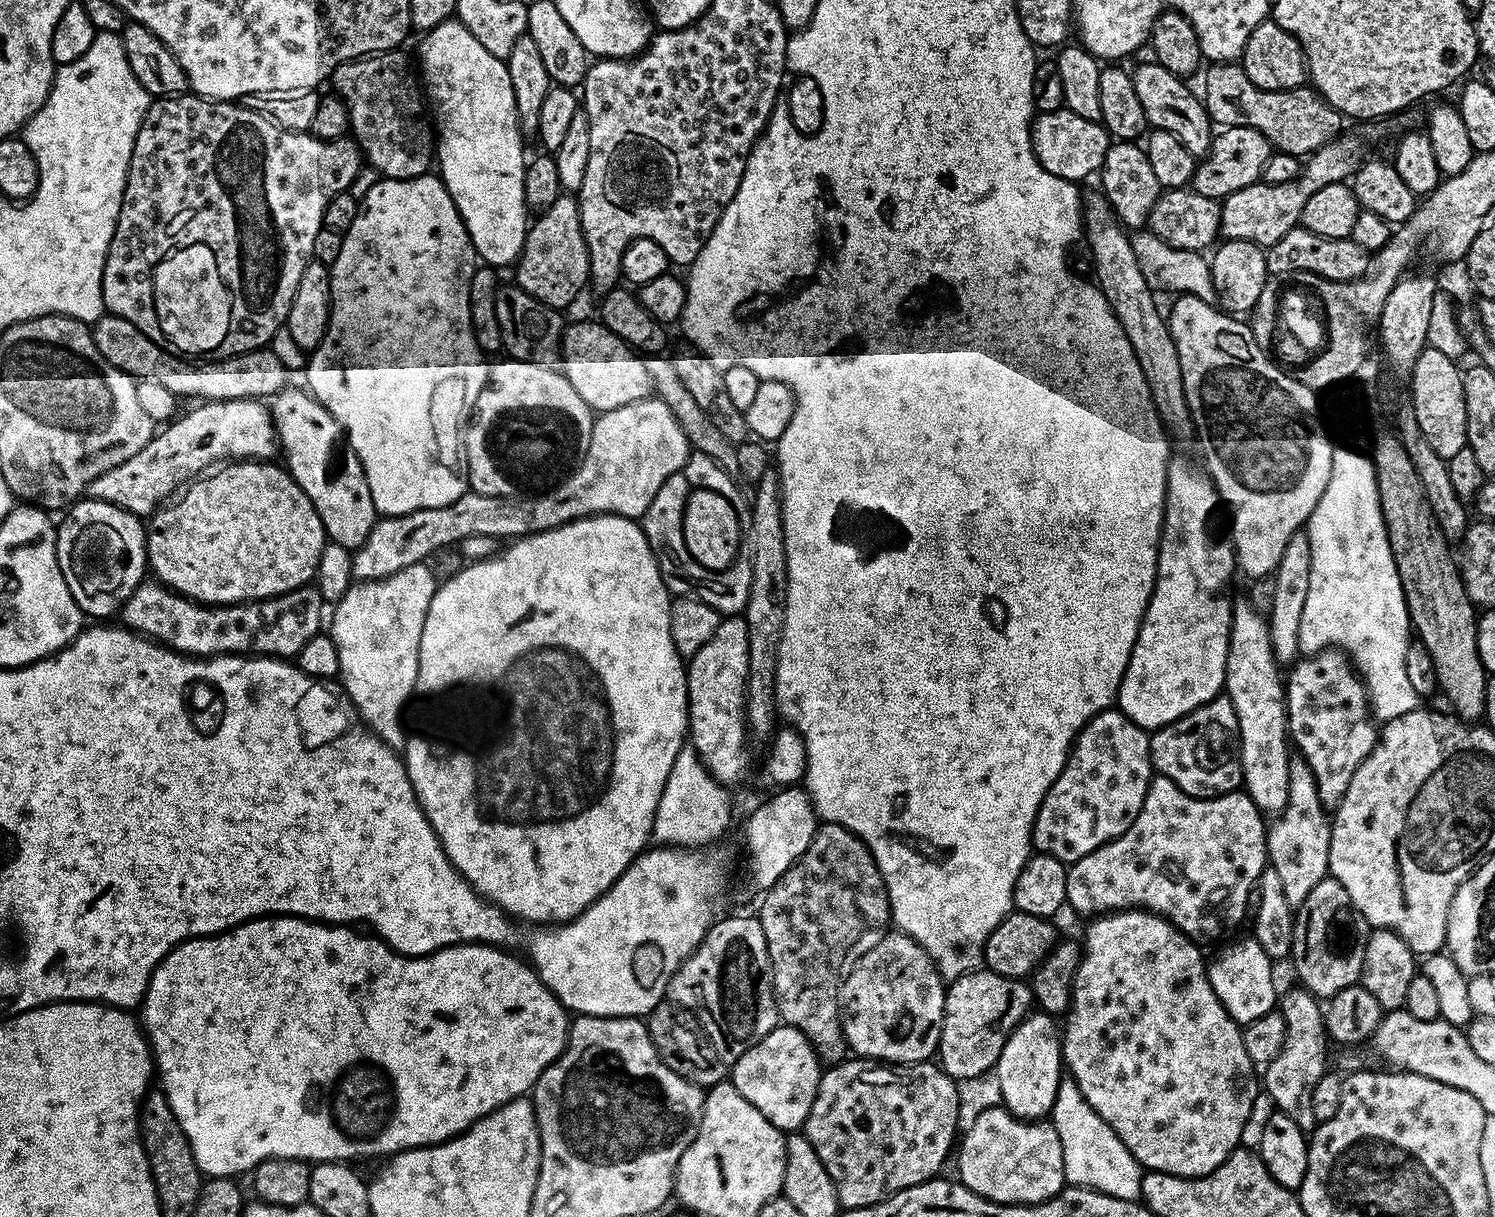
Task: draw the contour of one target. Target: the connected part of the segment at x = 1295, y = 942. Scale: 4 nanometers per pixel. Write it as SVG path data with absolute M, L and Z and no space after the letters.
M1331 878L1318 882L1318 886L1314 886L1310 894L1306 894L1306 902L1302 902L1295 909L1292 921L1290 961L1292 960L1297 974L1300 975L1299 983L1317 998L1330 998L1338 994L1338 990L1346 990L1352 984L1360 984L1369 931L1368 921L1356 909L1354 902L1350 902L1350 894L1346 894L1346 886L1342 886L1342 882Z

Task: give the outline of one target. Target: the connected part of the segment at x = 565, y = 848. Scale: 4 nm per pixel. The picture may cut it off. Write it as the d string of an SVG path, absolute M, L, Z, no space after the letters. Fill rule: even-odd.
M587 516L587 517L586 517L586 518L582 518L582 519L581 519L581 520L575 520L575 521L574 521L574 522L570 522L570 523L569 523L569 524L563 524L563 525L562 525L562 526L558 526L558 527L557 527L557 528L555 528L555 529L554 529L554 530L546 530L546 531L545 531L545 532L539 532L539 533L538 533L538 534L534 534L534 535L533 535L533 536L521 536L521 537L520 537L520 539L519 539L519 540L514 540L514 541L511 541L511 543L509 543L509 544L508 544L508 545L507 545L507 547L505 547L505 548L508 548L508 549L506 549L506 550L505 550L505 552L504 552L504 549L503 549L503 550L500 550L500 551L497 551L497 553L496 553L496 555L495 555L495 556L492 556L492 557L490 557L490 559L488 559L488 560L477 560L477 561L475 561L475 562L472 562L472 563L469 563L469 564L468 564L468 565L467 565L467 566L464 566L464 567L468 567L468 568L464 568L464 569L462 569L462 570L461 570L461 572L460 572L460 573L458 573L458 574L457 574L457 576L452 576L452 577L450 577L450 578L449 578L449 580L448 580L448 581L446 581L446 582L445 582L445 584L444 584L444 581L443 581L443 583L441 583L441 584L440 584L440 585L439 585L439 587L437 587L437 589L436 589L436 593L435 593L435 594L434 594L434 598L433 598L433 599L432 599L432 601L431 601L431 602L430 602L430 610L426 610L426 626L422 626L422 642L421 642L421 643L420 643L420 653L419 653L419 654L418 654L418 662L419 662L419 663L420 663L420 665L419 665L419 666L418 666L418 678L417 678L417 679L416 679L416 690L415 690L415 695L416 695L416 696L417 696L417 697L418 697L418 700L419 700L419 696L420 696L420 721L418 721L418 722L417 722L417 724L416 724L416 733L414 733L414 734L413 734L413 736L412 736L412 733L411 733L411 735L409 735L409 736L408 736L408 737L407 737L407 740L406 740L406 753L407 753L407 752L408 752L408 756L407 756L407 755L406 755L406 767L407 767L407 770L408 770L408 777L409 777L409 778L410 778L410 782L411 782L411 783L412 783L412 788L413 788L413 789L414 789L414 791L415 791L415 792L416 792L416 800L417 800L417 801L418 801L418 803L420 803L420 809L421 809L421 810L422 810L422 811L423 811L423 812L424 812L424 813L425 813L425 814L426 814L426 818L427 818L427 819L428 819L428 821L429 821L429 822L430 822L430 826L431 826L431 827L432 827L432 829L433 829L433 830L434 830L434 834L435 834L435 835L436 835L436 836L437 836L437 838L438 838L438 839L440 839L440 845L442 845L442 847L444 847L444 853L445 853L445 854L446 854L446 855L448 855L448 860L449 860L449 861L450 861L450 863L451 863L451 864L453 864L453 865L454 865L454 866L455 866L455 868L456 868L456 869L457 869L457 870L459 870L459 872L460 872L460 875L461 875L461 876L463 876L463 877L464 877L464 880L465 880L465 881L466 881L466 883L468 883L468 884L470 884L470 885L471 885L471 886L472 886L472 889L473 889L473 890L474 890L474 891L476 891L476 893L478 893L478 895L479 895L479 896L482 896L482 897L484 897L484 899L485 899L485 900L487 900L487 901L488 901L488 903L490 903L490 904L495 904L495 905L496 905L496 907L498 907L498 908L500 908L500 909L502 909L502 910L503 910L503 912L506 912L506 913L508 913L508 915L509 915L509 916L511 916L511 917L513 917L513 918L515 918L515 919L516 919L516 920L517 920L517 921L520 921L520 922L525 922L525 921L524 921L524 920L529 920L529 922L530 922L530 923L529 923L529 925L532 925L532 926L555 926L555 925L557 925L557 924L563 924L563 923L565 923L565 922L567 922L567 921L569 921L569 920L575 920L575 918L576 918L576 915L577 915L577 914L578 914L578 913L579 913L579 912L585 912L585 910L587 910L587 908L589 908L589 906L590 906L590 905L591 905L591 904L592 904L592 903L594 903L594 902L595 902L595 900L596 900L596 899L597 899L597 898L599 898L599 897L600 897L600 896L602 896L602 895L604 895L604 893L606 893L606 892L608 892L608 891L609 891L609 890L610 890L610 886L611 886L611 885L612 885L612 883L614 883L614 881L615 881L615 880L617 880L617 878L619 878L619 877L620 877L620 876L621 876L621 875L622 875L622 873L623 873L623 872L624 872L624 871L626 871L626 870L627 870L627 869L628 869L628 868L629 868L629 867L630 867L630 865L631 865L631 864L632 864L632 861L633 861L633 860L635 860L635 859L636 859L636 857L637 857L637 856L639 856L639 855L640 855L640 853L641 853L641 852L643 852L643 851L645 851L645 848L646 848L646 845L647 845L647 844L644 844L644 843L646 843L646 842L647 842L647 843L649 843L649 840L650 840L650 837L651 837L651 834L652 834L652 823L653 823L653 822L654 822L654 814L655 814L655 813L656 813L656 811L657 811L657 810L658 810L658 802L659 802L659 801L660 801L660 799L661 799L661 798L662 798L662 790L663 790L663 789L664 789L664 787L665 787L665 786L666 786L666 778L670 778L670 770L671 770L671 769L672 769L672 767L673 767L673 766L674 766L674 758L678 758L678 754L679 754L679 753L680 753L680 750L681 750L681 748L683 748L683 747L685 747L685 744L686 744L686 737L687 737L687 736L688 736L688 735L689 735L689 731L688 731L688 677L687 677L687 675L686 675L686 664L685 664L685 661L684 661L684 660L683 660L683 659L682 659L682 657L680 657L680 655L679 655L679 654L678 654L678 650L677 650L677 649L676 649L676 647L675 647L675 646L674 646L674 638L670 638L670 610L671 610L671 609L672 609L672 602L673 602L673 597L672 597L672 596L671 596L671 595L670 595L670 593L669 593L669 591L668 591L668 588L667 588L667 586L666 586L666 585L665 585L665 584L664 584L664 579L663 579L663 578L662 578L662 574L661 574L661 573L660 573L660 568L659 568L659 566L658 566L658 565L656 565L656 559L655 559L655 558L654 558L654 554L653 554L653 553L652 553L652 551L651 551L651 550L650 550L650 542L646 542L646 534L645 534L645 533L644 533L644 532L643 532L643 530L642 530L642 529L641 529L641 528L640 528L640 526L639 526L639 523L637 523L637 521L635 521L635 520L627 520L627 519L626 519L626 517L624 517L624 516Z

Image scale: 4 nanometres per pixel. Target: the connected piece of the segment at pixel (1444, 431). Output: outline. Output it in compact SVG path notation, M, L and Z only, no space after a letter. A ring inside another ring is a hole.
M1429 346L1418 358L1412 375L1412 397L1410 403L1426 434L1426 442L1443 460L1449 461L1458 450L1466 447L1466 398L1464 397L1464 378L1461 365L1456 365L1440 348Z

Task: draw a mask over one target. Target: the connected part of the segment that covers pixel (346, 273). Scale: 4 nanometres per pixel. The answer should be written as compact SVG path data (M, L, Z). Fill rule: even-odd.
M425 174L423 176L415 176L409 180L389 180L382 178L374 186L370 186L369 192L366 193L366 198L360 201L360 209L354 218L354 222L344 233L344 241L342 242L342 251L338 254L338 262L334 262L330 266L332 273L332 321L328 324L328 333L326 338L322 338L322 342L317 346L316 351L311 353L308 364L308 384L306 383L307 391L311 392L321 406L323 406L328 413L340 424L340 431L344 433L348 447L352 449L360 464L364 468L366 474L366 482L370 486L370 494L374 498L374 506L377 513L381 517L385 516L405 516L414 510L422 510L423 508L433 508L434 506L446 506L450 502L454 502L454 498L462 498L462 494L469 491L470 485L468 482L468 457L466 455L465 445L462 443L462 433L466 427L466 421L472 414L472 407L478 402L478 394L482 394L484 385L488 383L488 374L490 371L490 364L485 353L481 352L478 342L474 338L474 330L470 322L470 282L472 281L472 274L478 267L478 257L476 254L476 247L470 242L470 234L466 230L464 220L458 214L458 210L454 206L454 198L450 198L450 194L446 190L443 180L436 174Z

